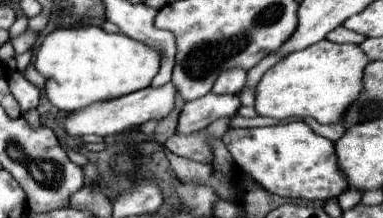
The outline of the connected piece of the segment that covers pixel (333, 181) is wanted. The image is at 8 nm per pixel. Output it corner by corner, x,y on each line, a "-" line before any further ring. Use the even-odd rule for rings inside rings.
303,121
255,129
229,129
223,135
223,143
233,155
239,171
273,195
319,201
335,197
347,189
345,177
337,167
335,143
313,133

